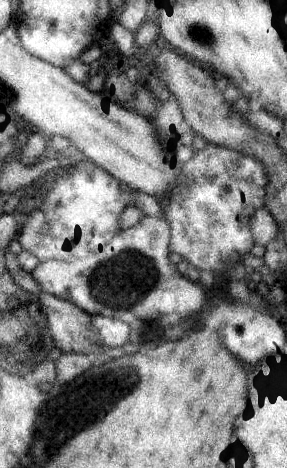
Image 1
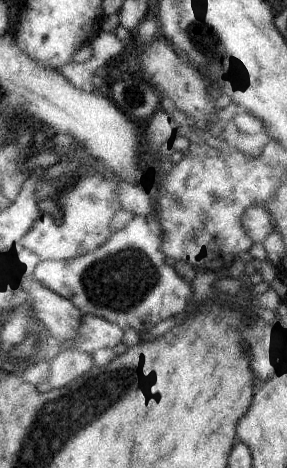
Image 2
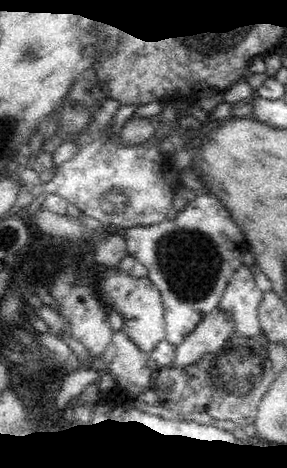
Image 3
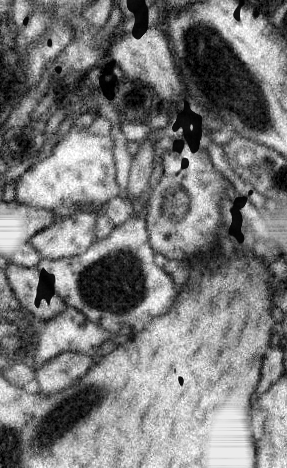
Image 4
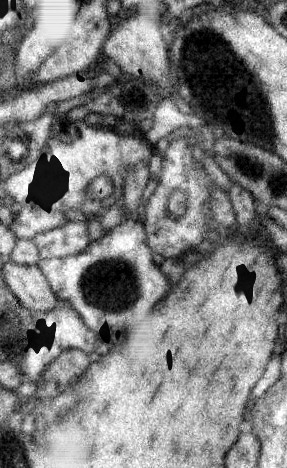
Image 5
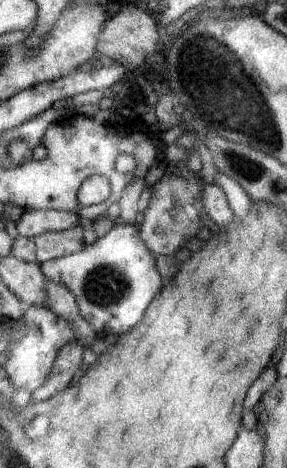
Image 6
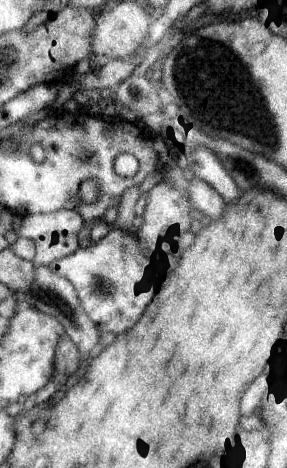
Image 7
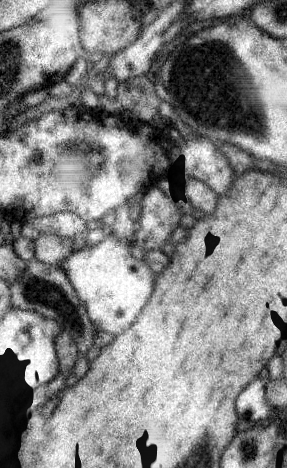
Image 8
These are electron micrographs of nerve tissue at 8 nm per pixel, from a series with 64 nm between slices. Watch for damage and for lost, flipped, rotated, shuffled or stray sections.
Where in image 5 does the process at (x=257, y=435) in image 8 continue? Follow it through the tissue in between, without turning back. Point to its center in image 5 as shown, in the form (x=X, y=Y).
(x=241, y=460)

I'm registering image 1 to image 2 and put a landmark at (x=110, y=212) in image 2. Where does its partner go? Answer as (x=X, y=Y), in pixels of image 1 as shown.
(x=110, y=212)

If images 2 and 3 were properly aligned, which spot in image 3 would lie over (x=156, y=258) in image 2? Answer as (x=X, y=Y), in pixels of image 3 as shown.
(x=168, y=223)

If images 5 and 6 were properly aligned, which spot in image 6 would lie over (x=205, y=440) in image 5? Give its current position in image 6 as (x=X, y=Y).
(x=205, y=440)

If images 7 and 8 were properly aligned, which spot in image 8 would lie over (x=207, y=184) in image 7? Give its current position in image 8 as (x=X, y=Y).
(x=207, y=184)

